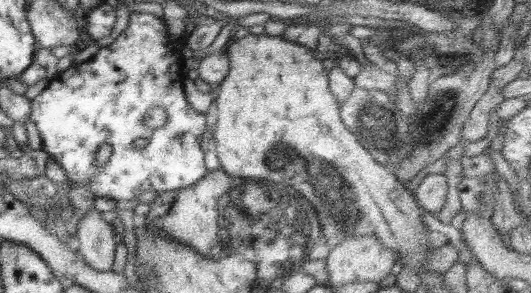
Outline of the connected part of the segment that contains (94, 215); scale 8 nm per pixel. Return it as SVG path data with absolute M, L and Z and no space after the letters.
M93 209L78 222L75 250L94 270L99 272L112 271L115 249L118 246L113 237L112 225L103 220L99 212Z

